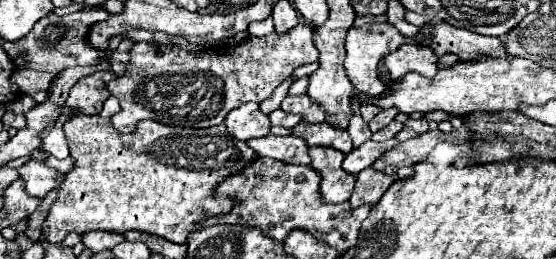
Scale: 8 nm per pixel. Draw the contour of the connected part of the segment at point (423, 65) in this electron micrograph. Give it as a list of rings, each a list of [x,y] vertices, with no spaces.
[[[403,44],[399,46],[399,50],[387,54],[383,60],[385,60],[385,68],[389,70],[391,82],[401,80],[407,72],[417,72],[425,78],[433,78],[439,70],[437,68],[439,58],[425,46],[417,46],[417,44]]]

